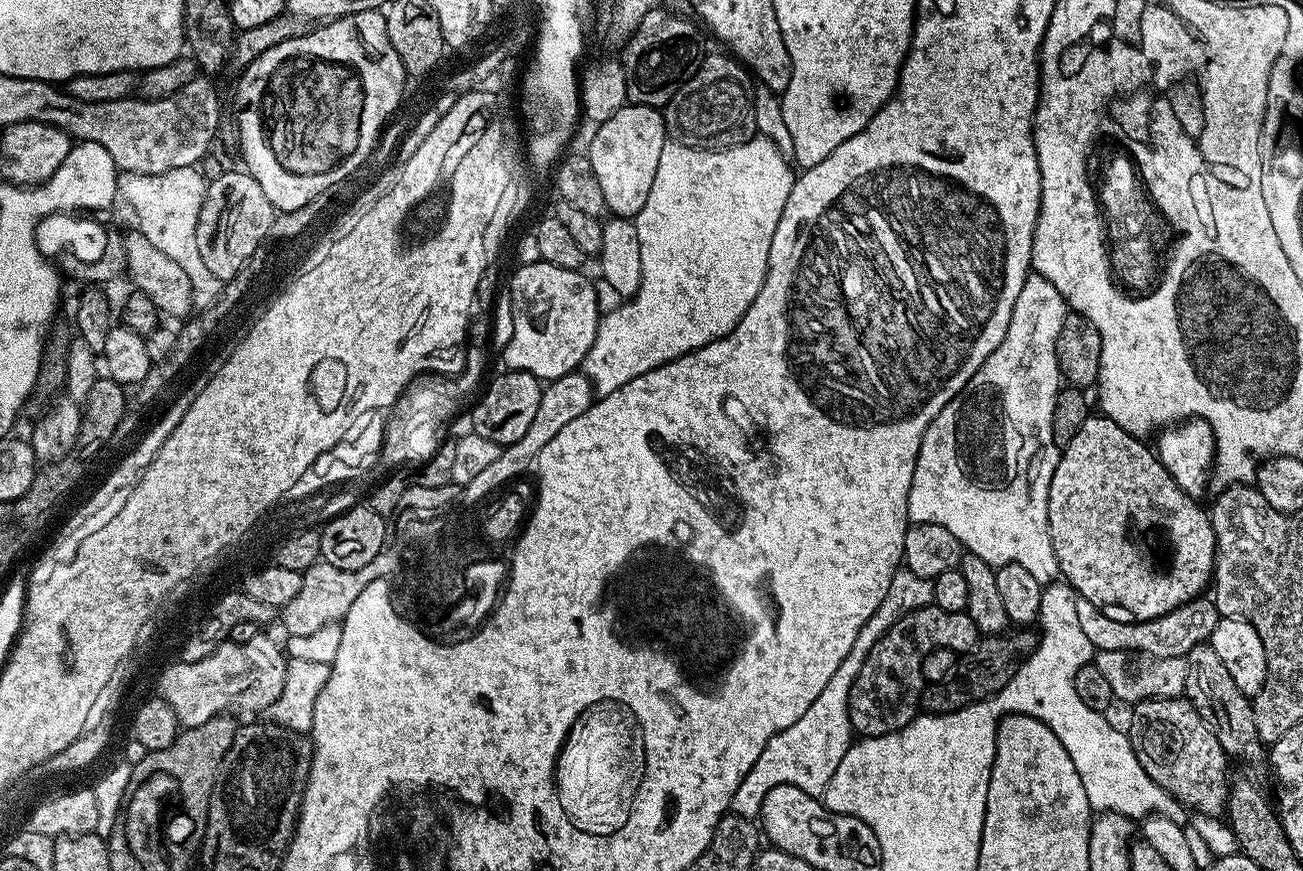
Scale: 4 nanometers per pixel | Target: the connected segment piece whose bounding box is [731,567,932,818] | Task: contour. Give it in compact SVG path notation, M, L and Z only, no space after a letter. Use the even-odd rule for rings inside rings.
M901 567L900 571L894 574L894 578L890 578L890 590L886 590L886 598L882 598L882 602L877 604L876 609L869 612L866 626L862 626L860 633L852 638L850 650L847 652L846 658L842 658L842 666L838 666L838 670L834 670L834 674L831 676L830 682L826 682L822 694L818 694L818 698L814 698L814 702L810 702L810 710L806 710L806 714L802 714L802 718L798 718L798 722L794 722L794 726L786 726L786 730L774 734L774 738L770 738L770 742L766 742L766 750L762 750L762 754L758 754L758 762L754 762L750 774L746 774L746 778L738 786L732 799L731 811L735 815L749 818L759 817L760 807L766 794L770 794L770 790L774 790L774 786L783 784L798 786L798 790L806 790L806 794L817 798L823 797L830 778L834 778L834 770L838 770L838 762L842 762L846 750L854 742L852 723L848 713L848 699L850 698L850 686L854 686L854 678L858 678L858 670L862 670L862 662L866 662L874 642L878 642L878 638L882 638L882 634L886 634L886 630L890 630L890 626L894 626L894 622L898 622L903 616L913 612L915 608L926 608L931 604L931 580L914 574L905 567Z

